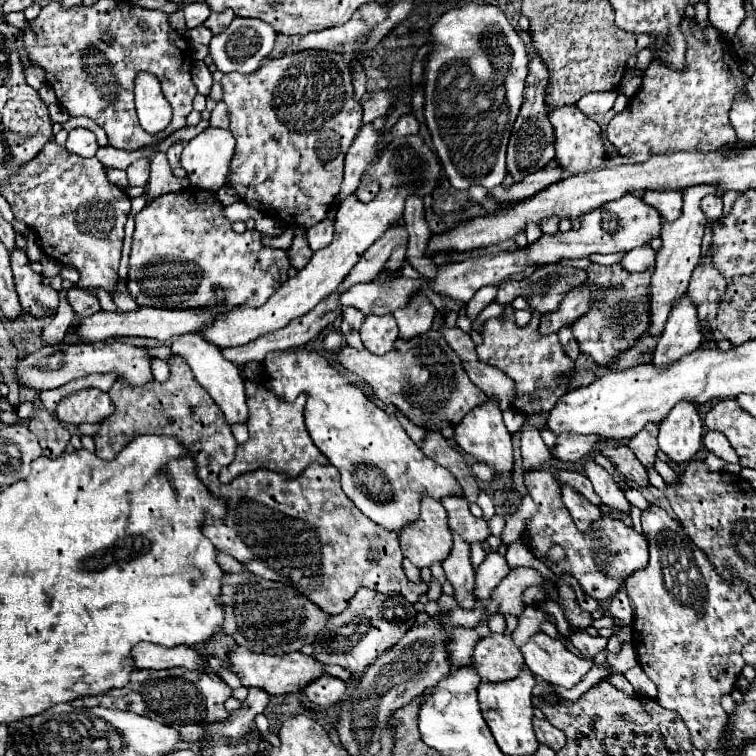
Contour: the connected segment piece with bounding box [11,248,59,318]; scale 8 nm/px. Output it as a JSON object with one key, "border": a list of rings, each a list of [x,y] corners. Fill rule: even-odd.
{"border":[[[15,248],[11,252],[11,268],[23,310],[37,318],[51,314],[59,302],[57,290],[49,284],[43,284],[43,276],[31,270],[31,262],[21,248]]]}

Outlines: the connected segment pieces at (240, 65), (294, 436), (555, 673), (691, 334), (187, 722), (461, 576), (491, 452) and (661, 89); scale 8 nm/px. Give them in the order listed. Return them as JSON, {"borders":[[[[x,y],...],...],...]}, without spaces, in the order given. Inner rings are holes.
{"borders":[[[[235,16],[229,28],[217,36],[213,36],[209,44],[209,54],[213,56],[213,62],[221,72],[241,72],[251,74],[259,68],[259,62],[271,52],[275,44],[275,30],[267,26],[267,22],[253,20],[253,18],[239,18]]],[[[245,382],[245,392],[247,392],[247,406],[249,406],[249,440],[241,446],[237,446],[237,454],[235,460],[225,466],[219,472],[219,480],[223,484],[229,484],[235,476],[249,472],[249,470],[257,470],[261,466],[267,466],[269,470],[275,472],[285,472],[289,476],[297,476],[299,472],[303,472],[311,462],[317,464],[327,464],[327,456],[323,456],[323,452],[313,444],[309,432],[303,428],[303,406],[307,402],[307,394],[299,394],[295,402],[285,402],[281,398],[277,398],[277,394],[259,384],[259,382]]],[[[545,632],[533,634],[523,646],[521,654],[527,668],[555,686],[573,688],[591,670],[591,660],[575,656],[561,640],[549,638]]],[[[681,298],[675,304],[675,310],[671,310],[671,318],[667,320],[665,332],[661,334],[653,354],[651,364],[655,364],[655,368],[669,366],[701,346],[701,332],[695,312],[695,306],[687,298]]],[[[171,668],[171,670],[135,670],[131,674],[131,680],[127,686],[119,690],[111,690],[105,696],[95,696],[93,706],[105,706],[115,710],[129,710],[141,716],[147,716],[155,722],[161,722],[165,726],[175,728],[181,734],[181,740],[185,742],[197,742],[205,738],[205,728],[215,722],[223,722],[229,712],[225,710],[225,700],[231,696],[231,688],[213,672],[189,672],[187,668]]],[[[453,534],[453,550],[443,562],[443,570],[449,584],[453,586],[453,598],[457,600],[457,606],[471,610],[475,606],[475,570],[471,568],[469,560],[469,546],[459,534]]],[[[489,400],[487,404],[471,410],[457,426],[455,426],[455,442],[467,452],[471,454],[475,460],[495,468],[497,476],[503,480],[503,494],[507,498],[507,502],[515,504],[521,500],[519,492],[513,488],[511,482],[511,468],[513,468],[513,448],[511,448],[511,434],[507,432],[503,418],[501,418],[501,410],[497,406],[497,402]]],[[[683,18],[681,30],[687,38],[687,70],[667,70],[663,62],[651,62],[643,72],[639,92],[629,100],[623,112],[613,116],[605,130],[617,152],[631,156],[635,162],[645,162],[655,154],[677,150],[717,150],[723,144],[737,142],[735,128],[729,122],[729,110],[731,102],[743,96],[743,86],[749,78],[741,70],[741,58],[731,52],[731,44],[711,22],[701,28],[695,18]],[[693,26],[705,34],[707,42],[693,36]]]]}

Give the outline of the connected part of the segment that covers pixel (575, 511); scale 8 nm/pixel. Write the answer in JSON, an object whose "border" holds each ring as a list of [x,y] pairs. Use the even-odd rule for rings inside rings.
{"border":[[[563,486],[561,488],[561,496],[563,496],[563,504],[565,508],[571,512],[571,518],[575,522],[575,526],[583,532],[589,534],[595,526],[595,522],[601,520],[601,510],[597,506],[593,506],[589,500],[585,500],[579,492],[575,492],[573,488]]]}

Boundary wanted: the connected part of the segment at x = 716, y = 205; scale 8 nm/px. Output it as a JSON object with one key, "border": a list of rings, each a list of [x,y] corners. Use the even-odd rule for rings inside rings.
{"border":[[[711,194],[711,196],[703,198],[701,206],[703,206],[703,214],[705,214],[709,220],[719,218],[719,216],[723,214],[723,200],[721,200],[719,194]]]}

